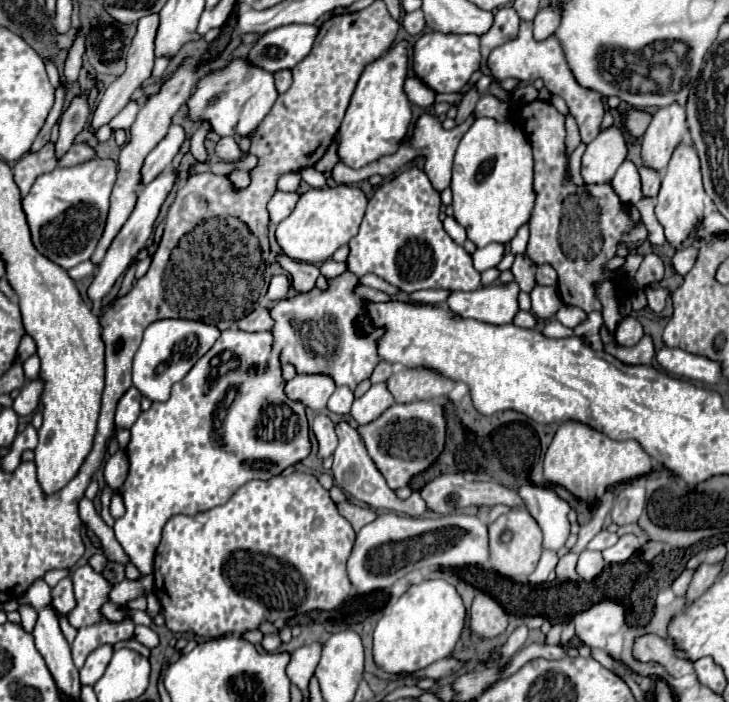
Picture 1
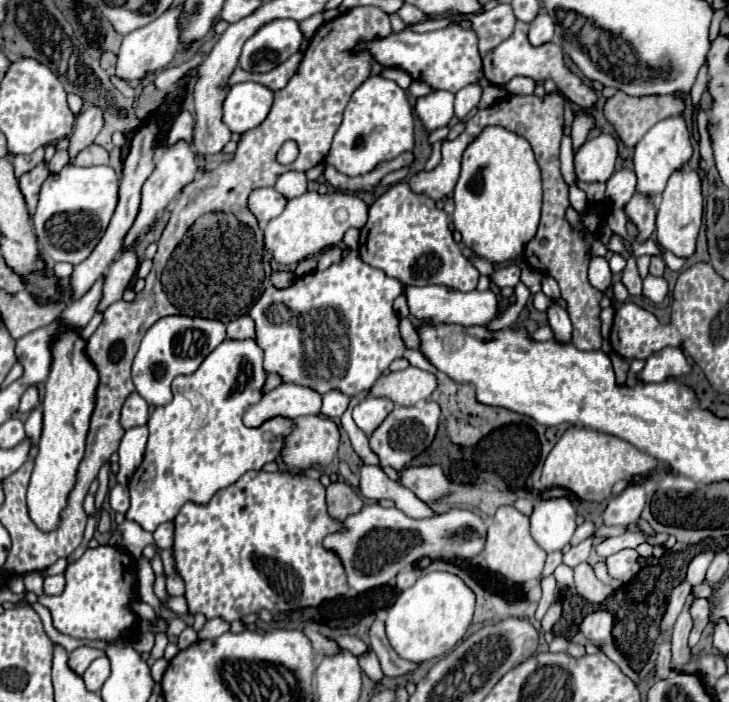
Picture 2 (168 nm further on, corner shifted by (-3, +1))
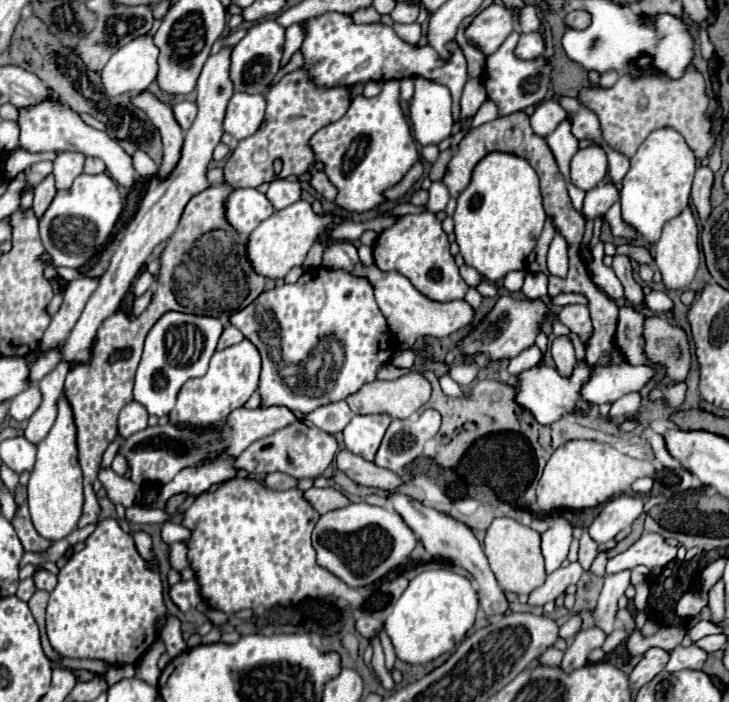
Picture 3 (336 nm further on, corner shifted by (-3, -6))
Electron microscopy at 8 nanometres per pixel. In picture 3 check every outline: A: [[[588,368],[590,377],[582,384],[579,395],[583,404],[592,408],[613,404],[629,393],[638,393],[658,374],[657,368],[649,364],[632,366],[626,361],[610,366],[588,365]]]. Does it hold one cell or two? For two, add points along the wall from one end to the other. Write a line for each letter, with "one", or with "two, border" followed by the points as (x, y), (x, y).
A: one

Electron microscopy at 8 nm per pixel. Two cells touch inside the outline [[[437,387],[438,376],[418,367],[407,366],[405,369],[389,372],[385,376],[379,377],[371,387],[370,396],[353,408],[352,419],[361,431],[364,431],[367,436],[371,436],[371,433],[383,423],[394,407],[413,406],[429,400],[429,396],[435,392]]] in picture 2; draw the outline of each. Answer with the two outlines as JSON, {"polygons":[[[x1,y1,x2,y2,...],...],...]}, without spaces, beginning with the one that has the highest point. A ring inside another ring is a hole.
{"polygons":[[[407,366,379,377,371,387,370,396,388,397,395,406,413,406,429,400,437,387,436,374]],[[367,396,353,408,352,419,367,436,383,423,385,417,396,407,388,397]]]}

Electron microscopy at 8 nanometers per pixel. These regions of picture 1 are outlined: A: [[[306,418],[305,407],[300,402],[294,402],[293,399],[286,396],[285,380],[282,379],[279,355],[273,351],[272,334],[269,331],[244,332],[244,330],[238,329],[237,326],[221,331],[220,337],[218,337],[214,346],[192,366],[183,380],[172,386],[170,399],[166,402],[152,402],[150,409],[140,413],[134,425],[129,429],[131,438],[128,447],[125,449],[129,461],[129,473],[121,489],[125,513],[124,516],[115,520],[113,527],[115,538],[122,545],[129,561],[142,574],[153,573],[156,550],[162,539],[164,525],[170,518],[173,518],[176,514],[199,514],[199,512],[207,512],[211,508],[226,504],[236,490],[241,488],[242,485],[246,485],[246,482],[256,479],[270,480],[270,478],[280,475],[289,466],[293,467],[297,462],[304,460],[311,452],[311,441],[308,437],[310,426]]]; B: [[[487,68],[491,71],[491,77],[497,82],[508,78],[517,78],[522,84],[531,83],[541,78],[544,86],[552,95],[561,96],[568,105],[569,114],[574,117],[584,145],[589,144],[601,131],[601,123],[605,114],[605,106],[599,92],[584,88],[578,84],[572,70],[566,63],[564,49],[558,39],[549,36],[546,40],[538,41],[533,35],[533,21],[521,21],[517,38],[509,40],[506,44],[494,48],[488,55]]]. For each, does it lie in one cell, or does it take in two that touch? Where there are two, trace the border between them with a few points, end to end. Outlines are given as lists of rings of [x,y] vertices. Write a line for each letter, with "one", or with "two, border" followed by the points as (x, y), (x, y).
A: one
B: one

